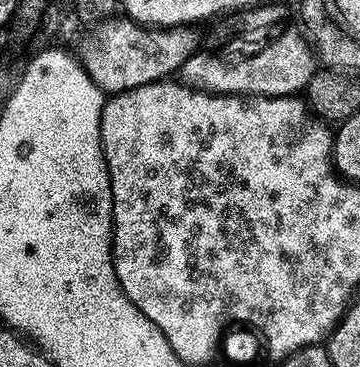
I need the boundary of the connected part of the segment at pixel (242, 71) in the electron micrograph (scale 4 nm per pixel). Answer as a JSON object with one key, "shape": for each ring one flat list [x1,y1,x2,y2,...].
{"shape":[[284,33,261,47,249,57,224,62,220,55,197,51,182,63,178,77,196,91,213,95,243,95,246,97,294,97,305,92,307,85,318,70,318,57,307,36]]}

